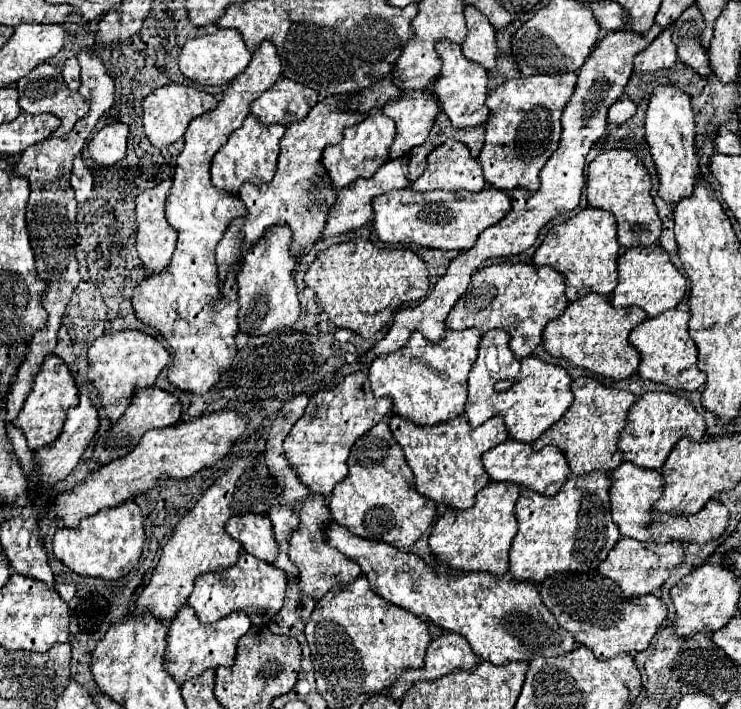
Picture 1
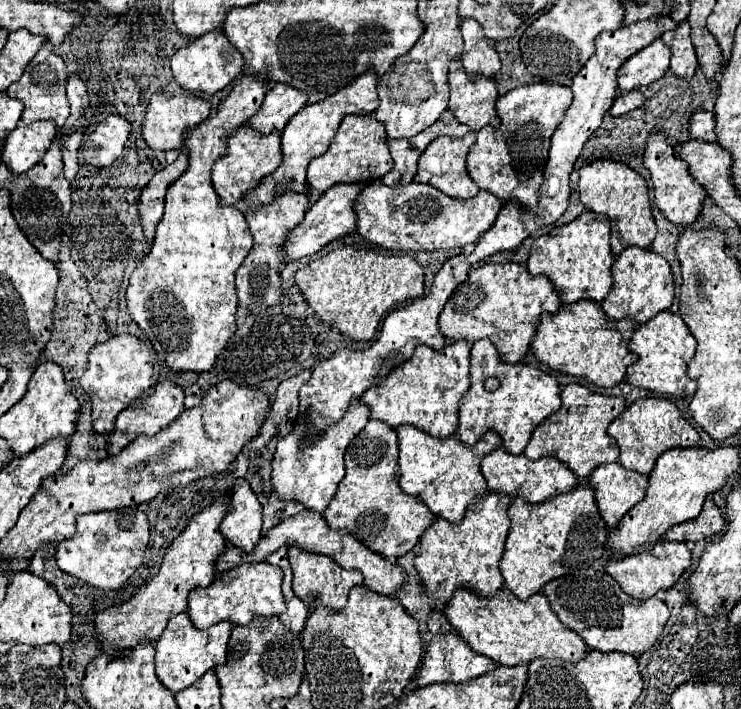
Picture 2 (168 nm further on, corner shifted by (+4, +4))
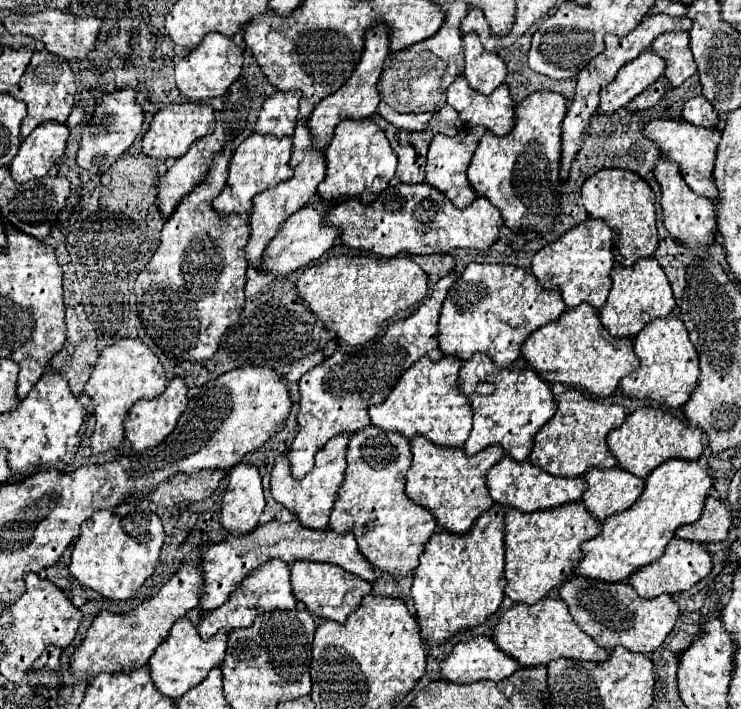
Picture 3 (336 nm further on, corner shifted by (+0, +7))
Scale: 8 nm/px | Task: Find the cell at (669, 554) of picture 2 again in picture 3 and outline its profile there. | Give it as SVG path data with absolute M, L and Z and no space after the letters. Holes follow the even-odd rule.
M673 539L665 553L655 559L653 563L645 565L643 569L637 569L635 573L631 573L629 577L629 585L637 591L639 597L657 597L657 595L663 595L663 593L681 593L689 587L693 587L697 581L701 581L703 577L709 575L713 563L711 563L711 557L709 553L705 551L705 547L701 543L695 543L695 541L683 541L683 539Z

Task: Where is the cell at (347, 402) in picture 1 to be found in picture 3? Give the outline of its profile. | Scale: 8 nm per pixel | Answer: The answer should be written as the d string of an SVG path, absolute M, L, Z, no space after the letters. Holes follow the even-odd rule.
M339 433L321 451L317 451L315 467L303 479L295 479L291 475L287 453L277 453L275 467L271 471L271 495L273 495L275 501L279 501L287 509L295 511L301 525L307 525L311 529L325 529L327 527L329 513L331 513L333 503L335 503L337 489L341 487L341 483L345 479L345 467L347 467L345 453L347 453L349 437L351 437L349 433Z

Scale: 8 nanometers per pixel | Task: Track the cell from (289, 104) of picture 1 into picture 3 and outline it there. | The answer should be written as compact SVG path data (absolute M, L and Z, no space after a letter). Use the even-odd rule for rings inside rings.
M277 91L273 93L261 107L259 119L255 123L255 131L261 135L285 137L293 135L297 113L299 113L299 91Z

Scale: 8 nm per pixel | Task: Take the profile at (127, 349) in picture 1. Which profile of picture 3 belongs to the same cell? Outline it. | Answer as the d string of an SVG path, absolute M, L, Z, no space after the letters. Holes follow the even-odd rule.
M119 339L117 343L105 347L99 355L97 365L91 371L89 381L85 383L85 393L93 399L95 405L95 431L91 435L91 451L105 453L117 449L123 441L123 419L129 407L139 399L155 399L167 387L167 377L157 355L141 339Z

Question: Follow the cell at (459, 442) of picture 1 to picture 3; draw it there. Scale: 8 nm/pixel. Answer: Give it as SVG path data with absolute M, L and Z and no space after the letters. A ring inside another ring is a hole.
M415 435L409 443L411 443L413 459L407 471L405 493L415 503L431 511L437 523L445 531L453 531L453 533L469 531L473 521L493 505L493 499L485 483L485 473L493 463L497 463L505 455L503 447L489 445L477 455L469 457L461 447L441 447L421 435Z

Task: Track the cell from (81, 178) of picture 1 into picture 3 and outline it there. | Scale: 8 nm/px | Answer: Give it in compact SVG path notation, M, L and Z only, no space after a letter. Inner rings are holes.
M75 105L75 107L73 107L73 111L71 111L71 115L69 115L69 119L67 119L67 127L69 127L71 131L73 131L73 129L77 129L77 127L81 125L83 117L85 117L83 107L81 107L81 105Z

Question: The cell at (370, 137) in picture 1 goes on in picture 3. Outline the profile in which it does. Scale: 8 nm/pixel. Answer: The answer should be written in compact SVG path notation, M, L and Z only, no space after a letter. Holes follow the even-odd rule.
M343 119L335 127L335 135L331 145L325 149L327 161L327 175L319 183L317 191L321 199L337 201L359 197L363 203L371 203L389 183L397 169L397 157L383 133L383 129L367 119Z

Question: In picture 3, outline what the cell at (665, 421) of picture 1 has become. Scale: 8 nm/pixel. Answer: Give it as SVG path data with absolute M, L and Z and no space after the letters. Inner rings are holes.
M641 407L627 415L625 423L609 433L607 437L611 453L617 457L621 469L645 479L655 467L665 463L667 459L697 459L701 455L701 429L691 427L677 417L671 417L663 409Z

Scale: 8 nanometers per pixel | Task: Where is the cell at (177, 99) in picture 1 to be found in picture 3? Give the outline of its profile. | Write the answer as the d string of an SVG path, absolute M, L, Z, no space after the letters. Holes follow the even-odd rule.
M187 101L187 103L165 105L163 109L159 109L155 113L155 117L149 125L149 131L143 137L143 153L151 155L151 157L157 157L157 159L167 159L167 157L177 159L177 157L185 155L185 151L189 149L189 145L195 139L211 133L213 123L215 123L215 111L209 103Z

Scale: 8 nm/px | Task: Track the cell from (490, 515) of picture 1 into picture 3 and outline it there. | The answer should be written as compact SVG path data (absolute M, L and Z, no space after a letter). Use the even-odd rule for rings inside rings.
M495 503L489 511L485 511L473 527L467 533L451 533L451 531L439 531L435 533L427 545L423 555L419 557L419 569L415 569L411 597L415 601L417 609L417 621L421 627L421 637L429 645L441 645L451 635L459 633L461 629L469 629L475 625L485 623L501 605L503 601L503 589L505 589L505 575L503 575L503 559L505 559L505 541L503 541L503 529L505 529L505 505Z

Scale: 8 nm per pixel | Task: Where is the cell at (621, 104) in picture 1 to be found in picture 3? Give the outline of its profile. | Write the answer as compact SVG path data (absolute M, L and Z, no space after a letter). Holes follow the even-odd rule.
M651 85L647 87L639 97L635 97L631 103L627 103L627 109L629 111L639 111L639 109L651 109L657 105L657 101L661 99L663 91L657 87L657 85Z

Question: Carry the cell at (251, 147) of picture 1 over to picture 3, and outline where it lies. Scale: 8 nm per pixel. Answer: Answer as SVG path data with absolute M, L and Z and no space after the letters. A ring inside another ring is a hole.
M251 133L237 149L235 155L229 163L229 177L227 177L227 185L221 191L221 195L213 201L213 208L219 213L249 213L251 211L251 199L269 189L275 187L277 183L289 179L291 167L289 167L289 159L291 159L291 137L271 137L271 135L259 135L259 133Z

